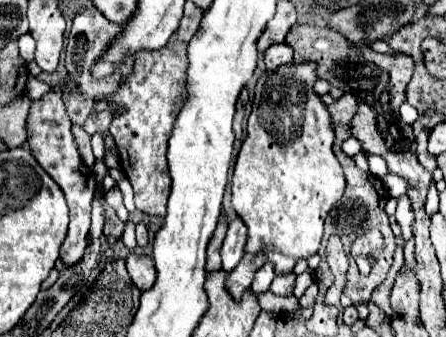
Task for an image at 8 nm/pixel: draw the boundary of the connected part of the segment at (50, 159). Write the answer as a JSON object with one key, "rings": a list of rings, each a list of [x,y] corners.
{"rings":[[[47,93],[39,101],[31,103],[29,117],[27,117],[27,133],[29,133],[29,145],[31,145],[31,155],[37,159],[37,163],[53,177],[53,181],[61,187],[65,193],[67,205],[69,205],[69,231],[67,237],[61,245],[59,259],[69,267],[75,265],[83,253],[85,253],[85,237],[91,225],[91,199],[95,195],[95,175],[89,167],[85,167],[77,145],[71,135],[71,121],[65,113],[63,99],[59,95]]]}

